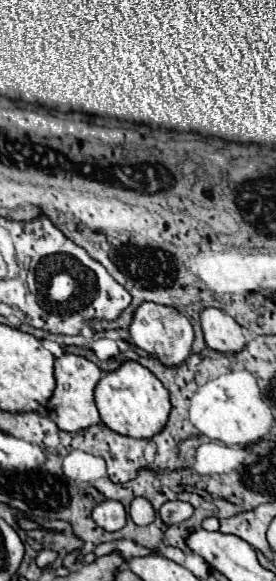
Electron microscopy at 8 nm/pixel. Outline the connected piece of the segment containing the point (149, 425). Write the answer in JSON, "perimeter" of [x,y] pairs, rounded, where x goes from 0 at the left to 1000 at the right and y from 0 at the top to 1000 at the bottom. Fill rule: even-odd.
{"perimeter":[[[449,621],[420,639],[377,642],[341,670],[341,690],[370,714],[370,728],[406,742],[464,752],[543,756],[580,745],[616,714],[609,673],[580,652],[493,621]]]}

